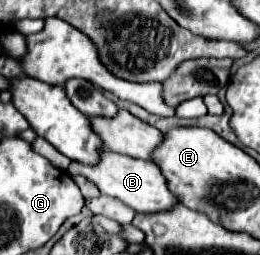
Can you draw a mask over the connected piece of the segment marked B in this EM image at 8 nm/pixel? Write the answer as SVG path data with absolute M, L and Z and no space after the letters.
M102 148L102 158L100 158L98 164L86 166L86 164L80 164L80 162L72 160L68 172L86 176L90 182L94 182L98 186L98 190L102 194L118 198L122 204L134 208L136 212L144 212L144 214L162 212L162 210L168 210L170 206L178 204L174 194L168 190L160 168L156 164L150 164L148 160L138 160L138 158L124 156L124 154L114 154L106 148Z

